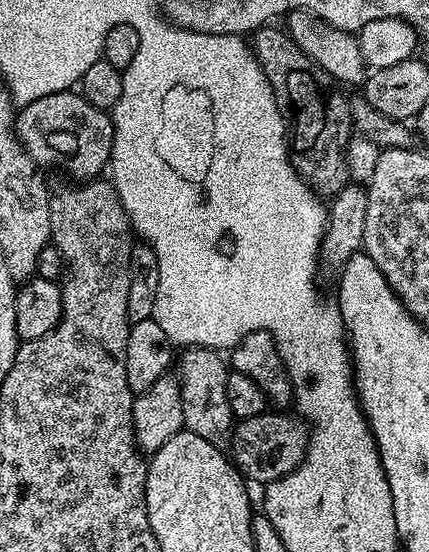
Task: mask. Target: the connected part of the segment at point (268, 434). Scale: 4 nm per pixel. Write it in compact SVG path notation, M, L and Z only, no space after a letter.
M267 412L260 416L248 416L235 425L228 443L234 449L232 461L239 474L251 483L275 482L292 472L304 460L310 444L310 430L301 417L290 412Z

